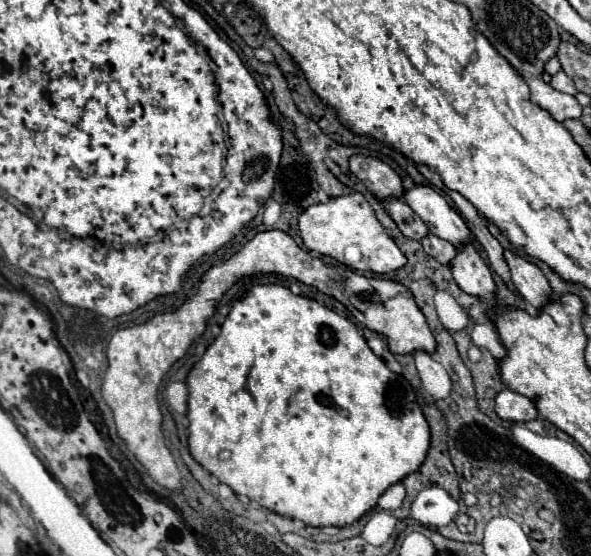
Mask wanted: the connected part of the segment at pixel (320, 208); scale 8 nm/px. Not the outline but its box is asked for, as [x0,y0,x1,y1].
[299,193,407,273]

